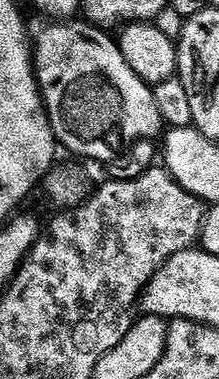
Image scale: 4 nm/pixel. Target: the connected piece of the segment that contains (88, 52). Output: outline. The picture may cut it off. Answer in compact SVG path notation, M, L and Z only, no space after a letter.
M67 21L58 22L53 27L45 27L41 32L36 32L35 46L33 52L33 70L37 72L37 86L41 89L41 97L45 100L45 112L49 115L49 123L53 126L53 137L57 140L62 148L65 147L69 151L74 151L77 155L82 155L85 159L98 159L102 165L108 165L115 158L115 150L120 143L124 145L132 145L142 141L156 140L156 135L160 136L163 131L161 114L159 109L155 109L155 97L153 96L153 88L148 83L144 83L135 73L135 69L131 69L131 65L127 65L127 57L123 57L120 46L116 42L109 40L110 32L100 27L94 27L91 23L84 21Z

